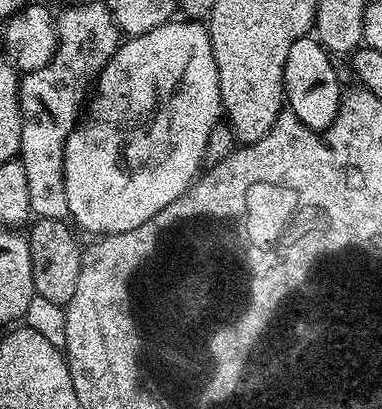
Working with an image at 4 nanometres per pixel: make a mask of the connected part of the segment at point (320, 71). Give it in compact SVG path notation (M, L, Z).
M306 36L291 44L288 58L284 64L283 96L297 119L312 130L323 132L330 129L337 119L343 86L339 84L332 57L316 37Z

